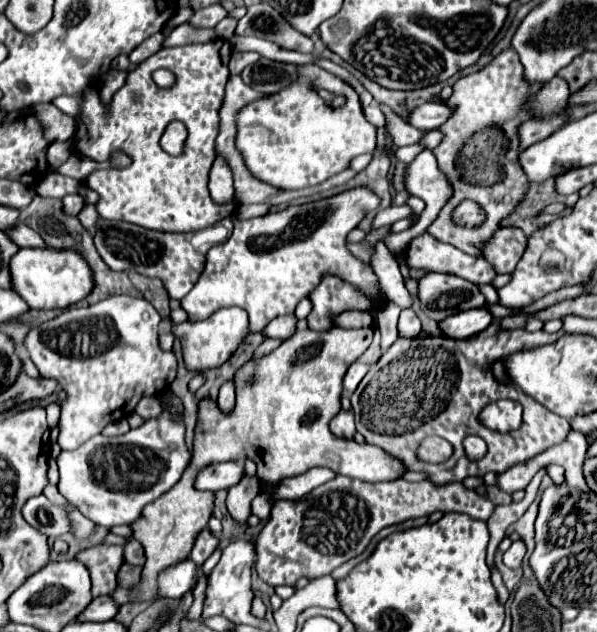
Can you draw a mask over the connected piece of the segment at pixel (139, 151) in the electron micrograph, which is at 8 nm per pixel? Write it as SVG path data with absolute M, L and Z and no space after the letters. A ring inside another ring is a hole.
M219 38L207 44L163 48L129 70L127 82L113 96L109 112L105 112L99 102L97 90L85 92L83 110L73 136L75 150L97 162L109 160L113 152L123 152L131 158L129 166L99 170L87 180L89 188L101 196L97 210L103 218L123 220L159 232L195 232L237 212L237 200L215 204L207 190L215 138L219 134L219 108L229 78L229 58L231 44ZM157 68L169 68L177 76L173 88L159 88L153 82L151 74ZM171 120L181 120L189 130L185 154L181 156L171 156L159 146L159 138Z

